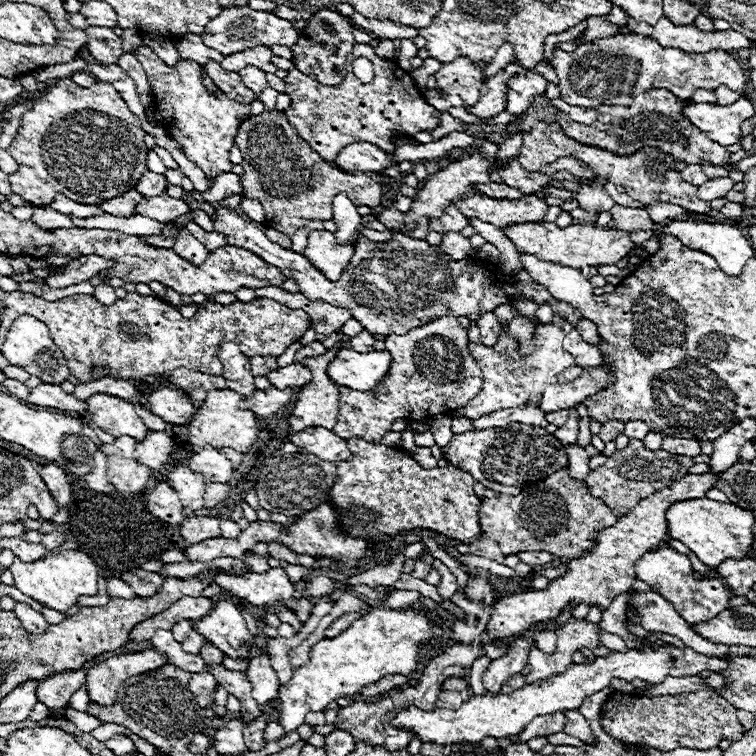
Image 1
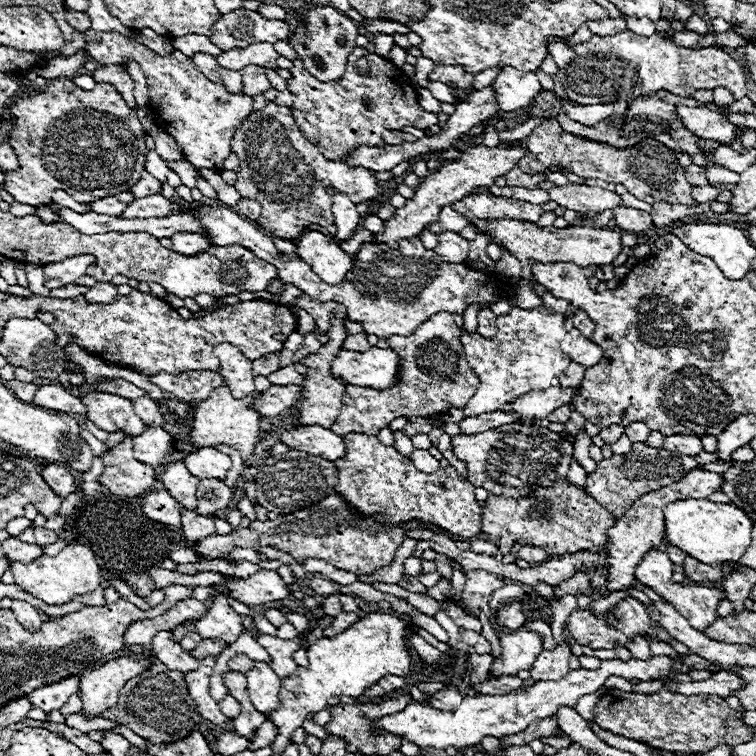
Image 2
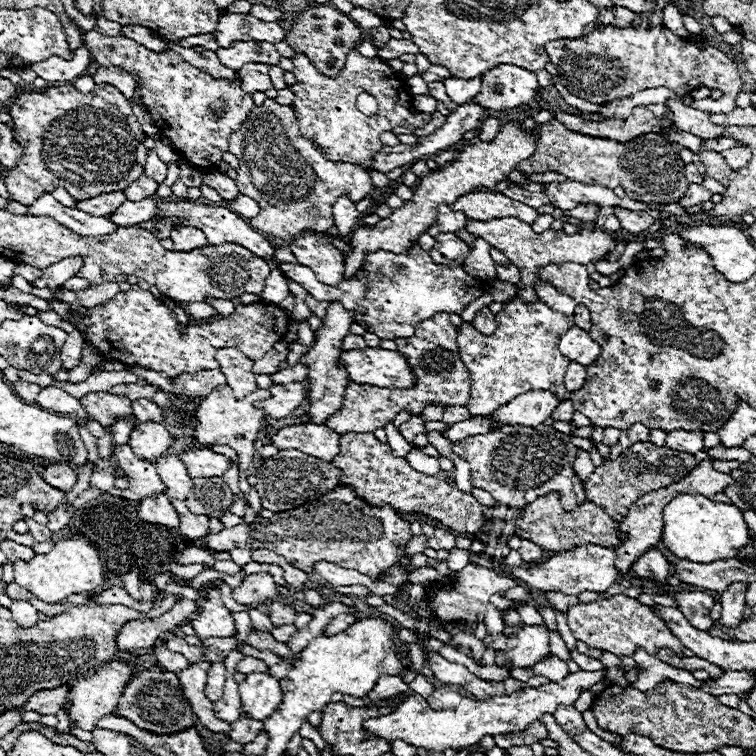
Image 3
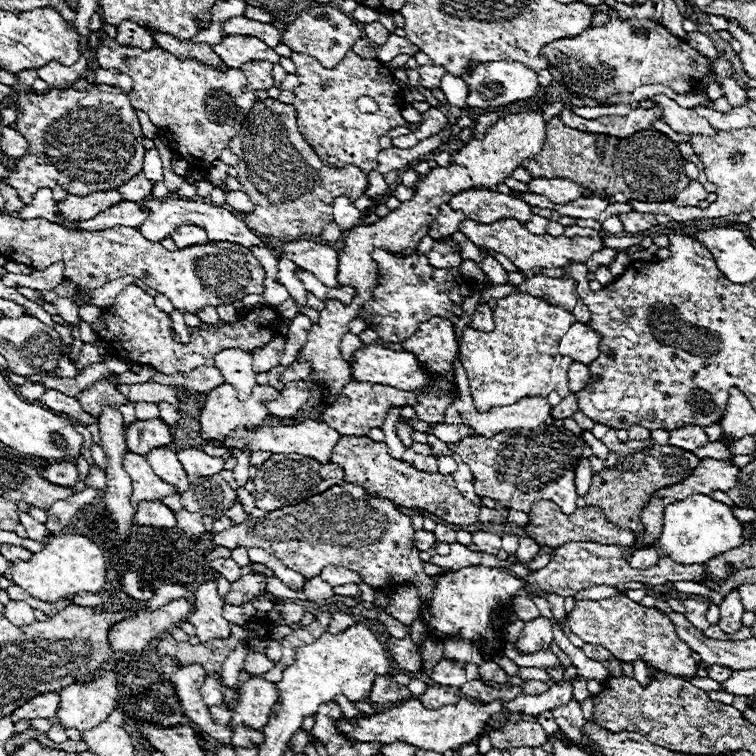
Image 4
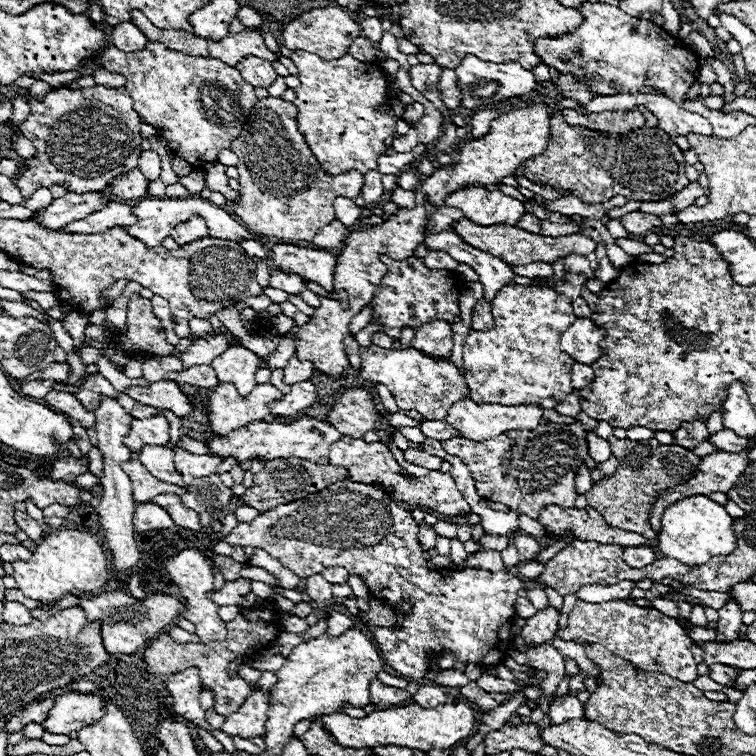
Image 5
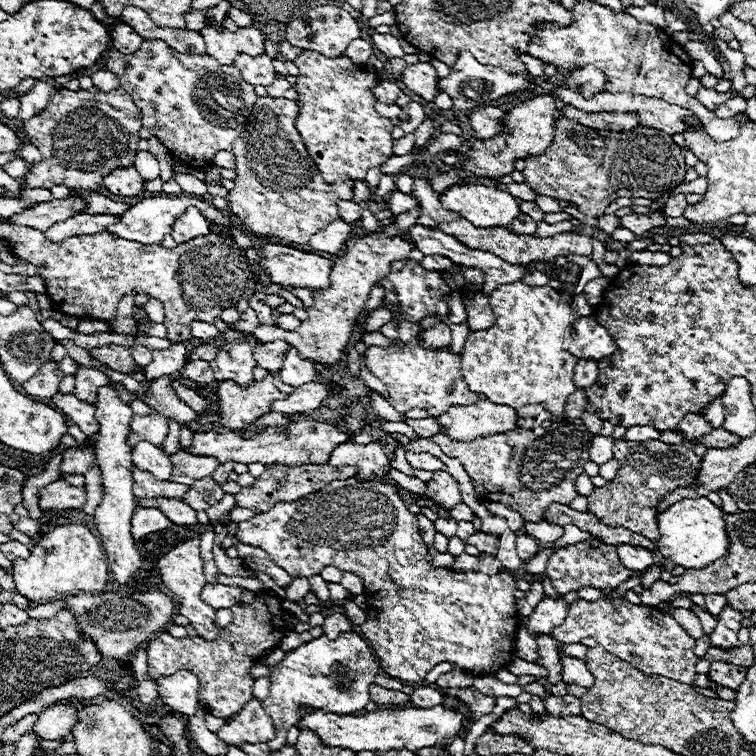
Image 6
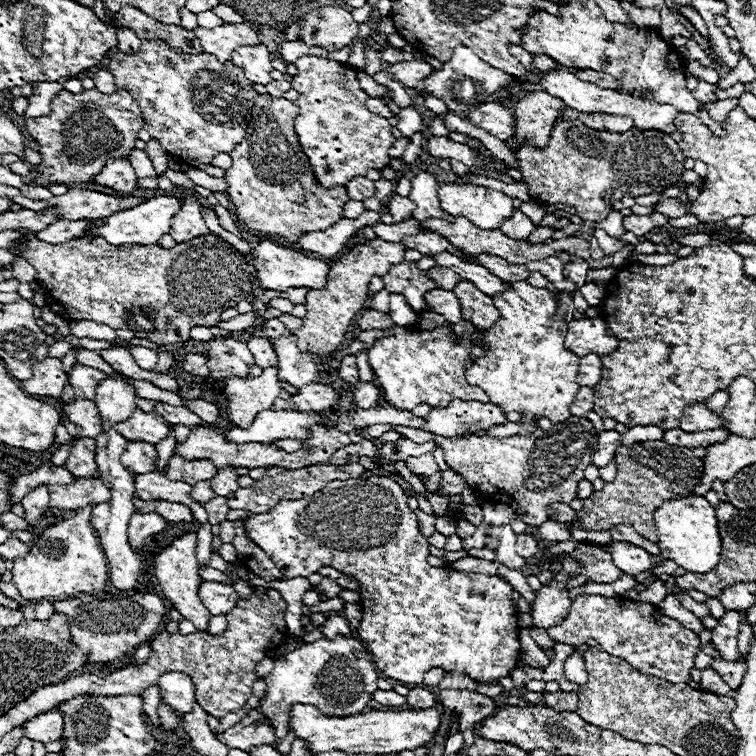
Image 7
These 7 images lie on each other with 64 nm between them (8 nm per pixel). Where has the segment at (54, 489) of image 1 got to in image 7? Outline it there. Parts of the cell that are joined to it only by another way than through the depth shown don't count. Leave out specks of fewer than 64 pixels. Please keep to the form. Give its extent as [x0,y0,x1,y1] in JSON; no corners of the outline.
[64,438,96,476]

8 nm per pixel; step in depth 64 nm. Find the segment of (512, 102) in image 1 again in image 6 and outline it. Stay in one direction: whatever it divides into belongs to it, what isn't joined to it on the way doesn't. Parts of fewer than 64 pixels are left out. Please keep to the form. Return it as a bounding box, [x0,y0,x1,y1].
[438,50,530,110]

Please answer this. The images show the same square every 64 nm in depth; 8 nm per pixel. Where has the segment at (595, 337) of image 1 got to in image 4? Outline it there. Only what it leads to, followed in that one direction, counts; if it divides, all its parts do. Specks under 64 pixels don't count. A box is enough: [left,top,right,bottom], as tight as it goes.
[572,300,590,324]

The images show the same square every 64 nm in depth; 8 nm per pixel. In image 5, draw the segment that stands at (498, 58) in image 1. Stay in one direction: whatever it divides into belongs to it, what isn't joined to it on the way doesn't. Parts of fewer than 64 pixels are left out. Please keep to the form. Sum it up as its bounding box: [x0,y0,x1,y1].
[440,68,462,110]

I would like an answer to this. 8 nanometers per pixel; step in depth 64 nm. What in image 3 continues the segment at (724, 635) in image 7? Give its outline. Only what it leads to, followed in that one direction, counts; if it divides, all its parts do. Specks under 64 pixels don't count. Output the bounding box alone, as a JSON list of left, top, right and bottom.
[720,582,748,626]

